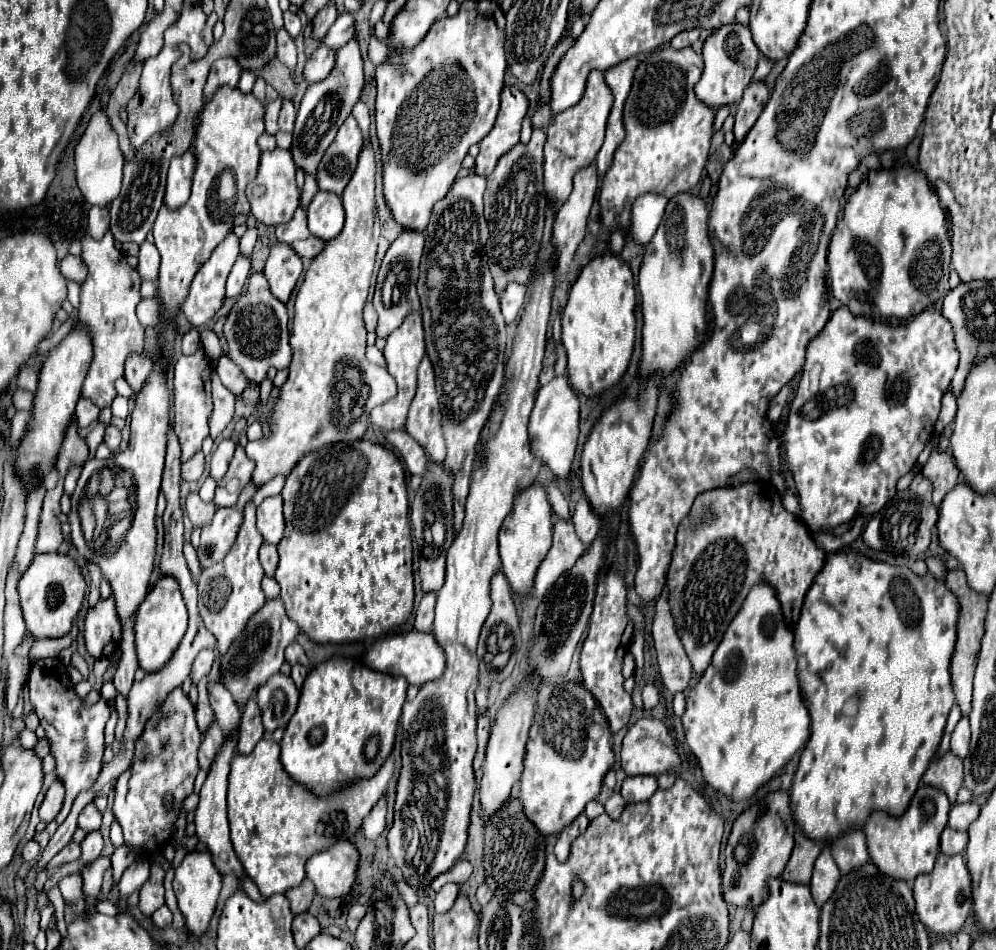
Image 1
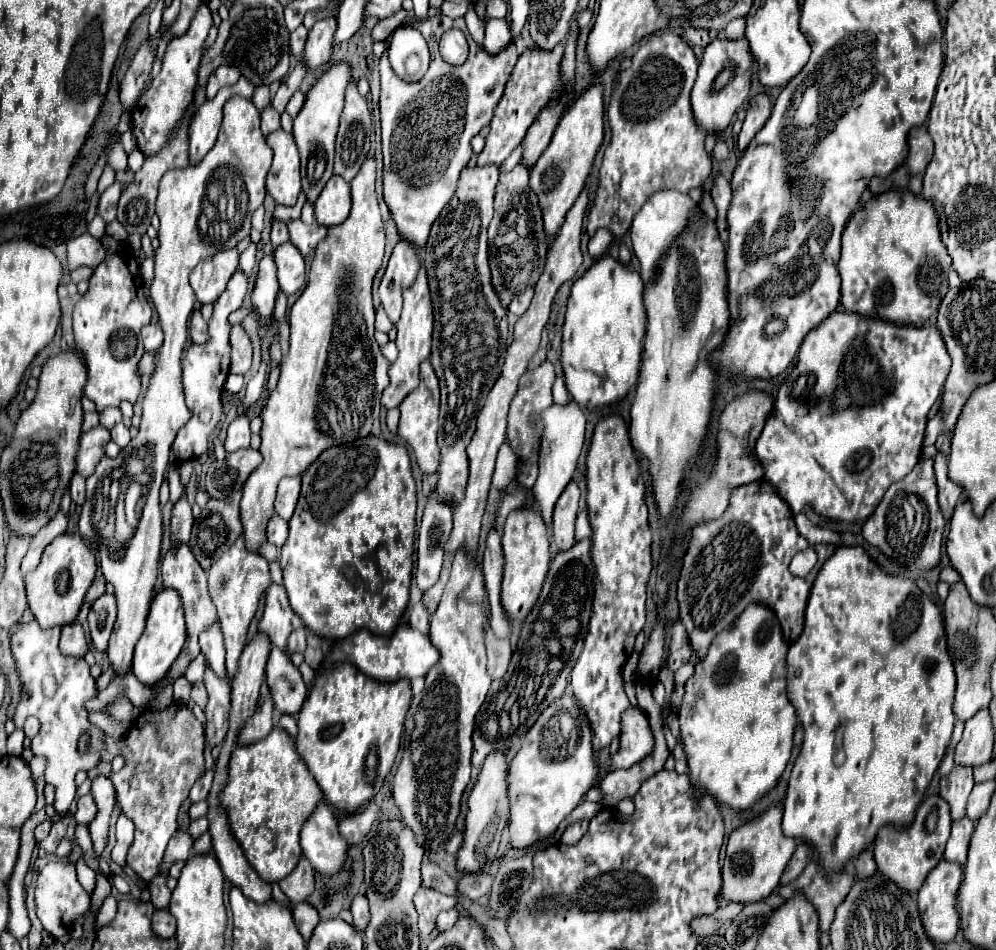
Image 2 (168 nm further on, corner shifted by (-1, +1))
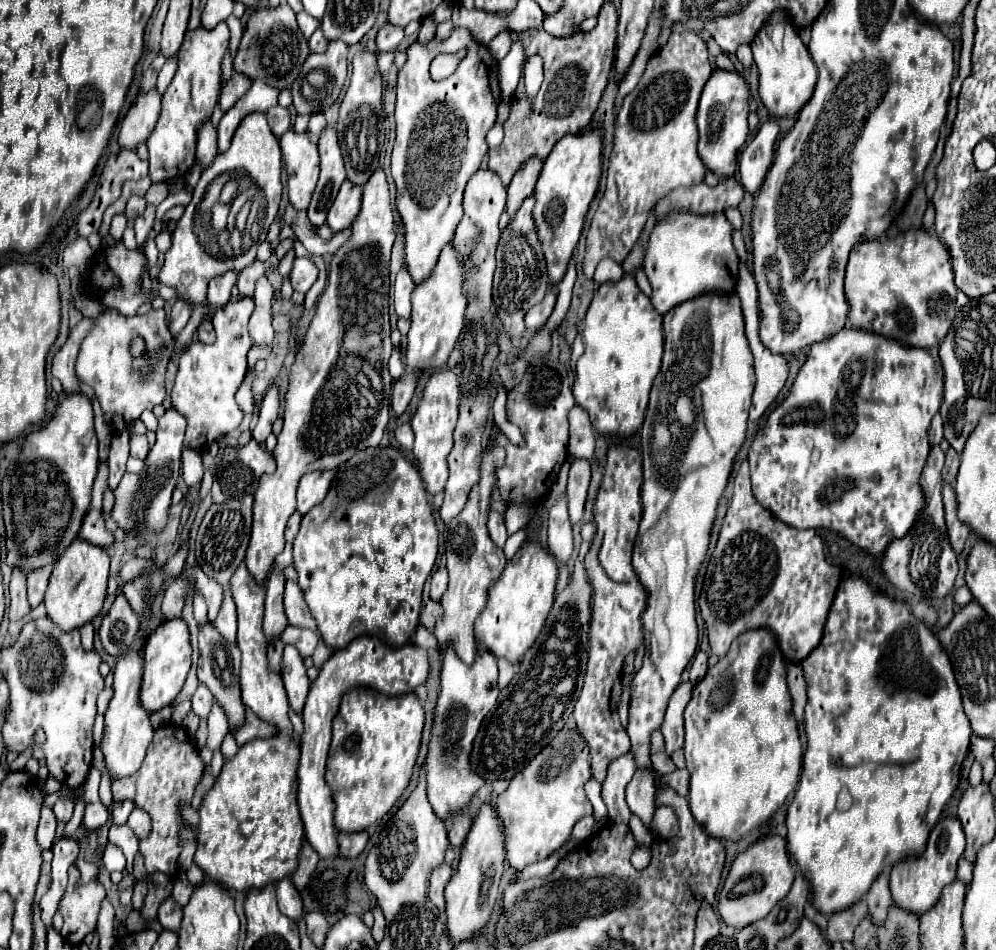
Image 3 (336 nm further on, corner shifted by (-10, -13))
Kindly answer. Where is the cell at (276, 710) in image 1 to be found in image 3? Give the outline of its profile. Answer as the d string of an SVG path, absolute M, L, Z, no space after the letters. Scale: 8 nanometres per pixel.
M294 646L284 648L284 658L282 658L282 682L288 694L290 708L296 714L302 714L306 696L310 690L310 680L306 676L306 668L302 664L302 656L296 652Z

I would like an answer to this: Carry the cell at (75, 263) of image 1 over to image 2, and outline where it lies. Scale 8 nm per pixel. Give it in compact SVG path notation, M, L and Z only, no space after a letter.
M89 232L67 242L67 263L70 271L83 264L97 268L105 260L105 256L105 246L99 238L91 236Z

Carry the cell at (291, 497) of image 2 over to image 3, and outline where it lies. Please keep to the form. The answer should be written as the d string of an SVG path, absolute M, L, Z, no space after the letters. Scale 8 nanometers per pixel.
M328 470L328 472L306 474L300 480L300 484L298 484L298 504L296 504L298 514L304 516L310 508L314 508L326 496L332 476L334 476L334 470Z

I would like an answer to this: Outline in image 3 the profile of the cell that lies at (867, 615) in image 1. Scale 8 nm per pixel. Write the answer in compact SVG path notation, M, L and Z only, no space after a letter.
M850 574L844 578L838 586L838 592L834 596L832 608L828 612L828 620L824 626L824 636L820 644L810 652L810 656L800 664L804 670L804 680L806 680L806 694L808 694L808 704L805 706L804 726L808 734L808 748L803 754L802 772L798 790L794 794L794 800L788 806L788 852L804 872L804 876L812 884L812 902L814 908L826 916L832 912L844 910L864 898L868 892L872 880L884 870L894 866L906 856L918 856L924 852L928 834L932 826L936 824L944 804L952 796L952 792L958 786L958 776L960 776L960 764L964 756L968 754L970 746L970 724L968 718L964 716L962 710L962 696L960 688L954 678L954 670L950 664L950 658L946 650L940 646L940 640L934 636L934 632L912 614L912 608L904 600L894 600L888 598L876 590L870 588L870 584L856 574Z

